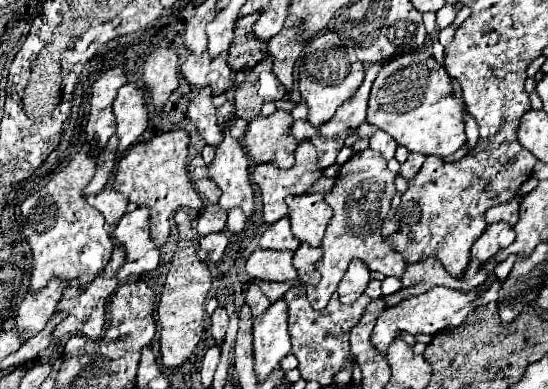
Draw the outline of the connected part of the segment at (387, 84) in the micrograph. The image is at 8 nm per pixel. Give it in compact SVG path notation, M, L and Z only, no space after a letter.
M416 52L398 56L382 66L372 84L366 120L388 132L410 152L420 152L424 156L438 154L446 158L466 142L462 112L464 104L452 98L450 76L444 66L434 62L430 54Z

